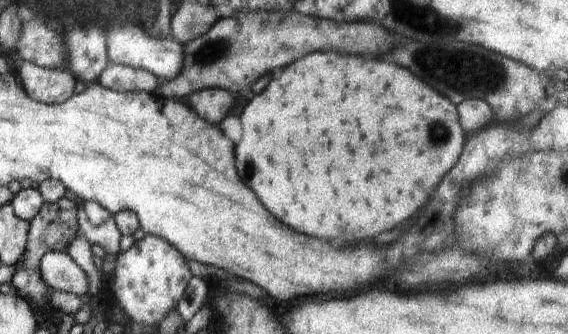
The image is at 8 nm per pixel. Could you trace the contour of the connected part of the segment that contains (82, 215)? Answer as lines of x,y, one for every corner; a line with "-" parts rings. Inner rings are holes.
85,209
77,212
79,233
84,235
90,244
97,244
107,255
119,255
121,234
115,225
114,214
111,214
102,225
92,226

